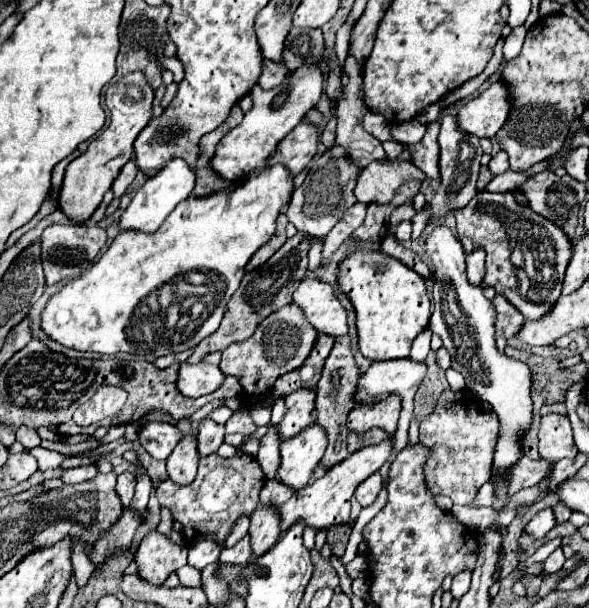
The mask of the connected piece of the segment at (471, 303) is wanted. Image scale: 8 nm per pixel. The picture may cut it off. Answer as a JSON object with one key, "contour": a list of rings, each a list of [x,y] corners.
{"contour":[[[431,223],[431,233],[425,239],[425,253],[433,263],[433,301],[435,311],[429,321],[429,329],[443,339],[443,347],[451,353],[451,367],[465,377],[467,389],[493,405],[499,415],[499,443],[495,447],[493,469],[503,473],[507,467],[517,463],[521,457],[521,435],[529,427],[533,415],[531,395],[532,375],[528,366],[518,360],[505,357],[495,347],[495,309],[483,291],[467,281],[465,273],[465,251],[455,231],[447,225]]]}

